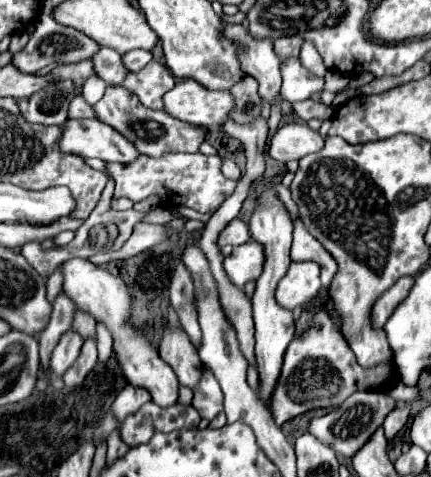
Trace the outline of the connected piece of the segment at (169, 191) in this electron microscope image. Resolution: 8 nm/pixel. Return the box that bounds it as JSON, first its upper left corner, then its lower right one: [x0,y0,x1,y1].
[105,152,237,214]

